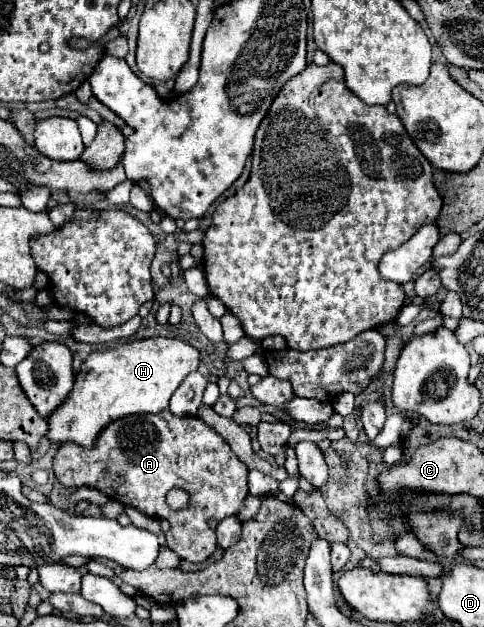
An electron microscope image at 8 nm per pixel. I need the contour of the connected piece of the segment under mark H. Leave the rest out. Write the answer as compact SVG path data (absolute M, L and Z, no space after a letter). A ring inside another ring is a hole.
M148 338L148 340L134 340L128 344L120 344L106 352L92 352L80 366L74 386L66 400L48 414L48 440L52 444L74 442L84 448L92 448L98 434L114 420L130 416L130 414L156 414L168 406L170 396L180 386L180 382L190 374L196 372L200 364L200 352L184 340L176 338Z

